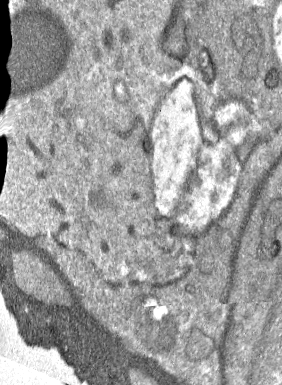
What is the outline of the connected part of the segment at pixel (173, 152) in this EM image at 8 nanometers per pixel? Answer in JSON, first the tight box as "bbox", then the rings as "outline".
{"bbox":[148,78,204,217],"outline":[[[182,78],[178,81],[178,83],[164,95],[158,106],[149,131],[148,141],[150,144],[155,206],[162,217],[171,217],[174,214],[174,210],[177,208],[184,190],[190,181],[196,166],[198,152],[204,144],[201,129],[203,119],[202,113],[199,113],[198,110],[194,84],[187,78]]]}

